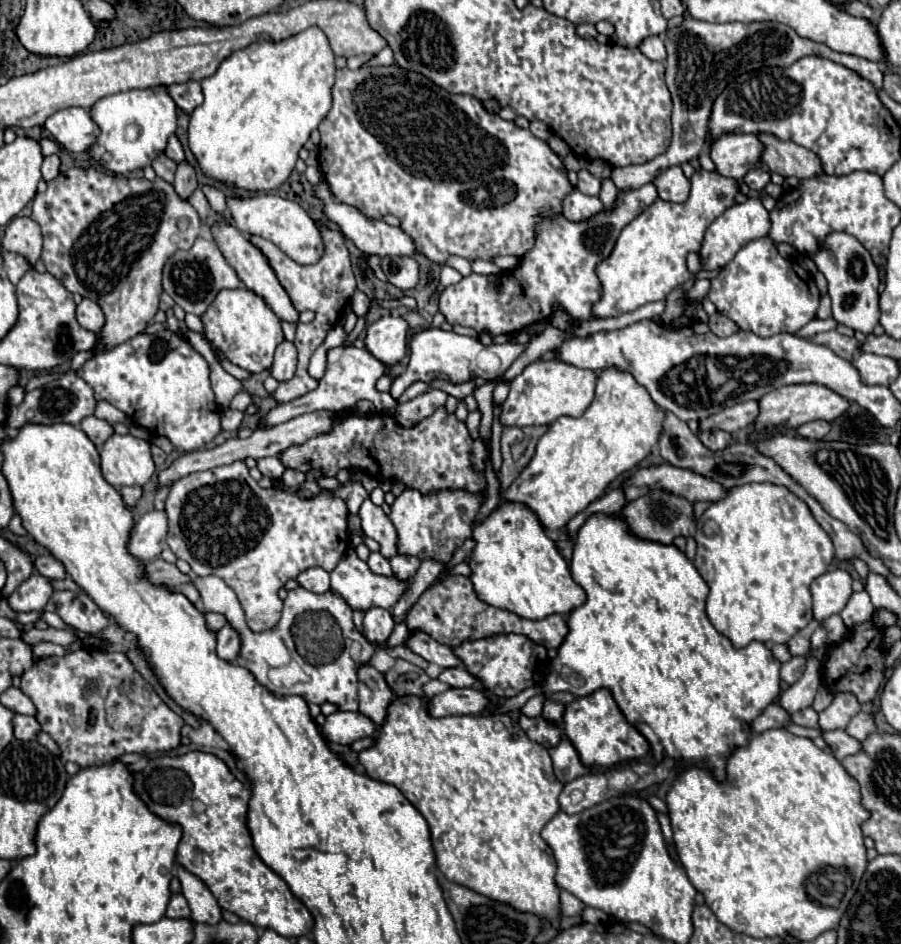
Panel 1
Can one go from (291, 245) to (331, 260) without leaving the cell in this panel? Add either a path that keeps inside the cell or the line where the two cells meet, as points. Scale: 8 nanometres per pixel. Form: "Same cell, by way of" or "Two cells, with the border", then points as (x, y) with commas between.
Two cells, with the border (265, 239), (277, 245), (292, 261), (300, 265), (313, 265), (324, 254), (322, 234), (316, 225)

